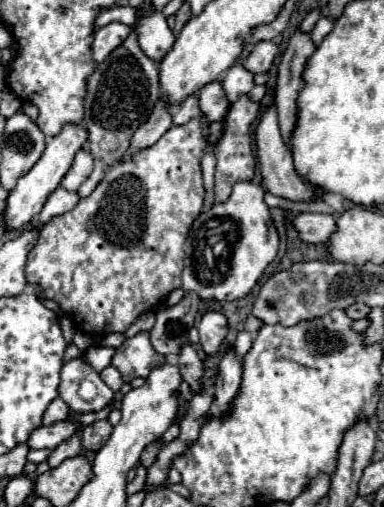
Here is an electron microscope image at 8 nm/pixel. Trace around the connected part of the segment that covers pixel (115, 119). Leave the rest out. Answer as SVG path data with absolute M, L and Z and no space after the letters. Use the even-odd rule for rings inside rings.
M131 30L127 40L119 48L115 48L105 62L97 64L93 76L89 76L83 124L89 128L89 144L95 160L95 170L89 180L79 186L79 198L87 198L103 180L105 172L125 156L131 144L131 136L153 112L155 102L159 98L159 90L161 86L157 64L153 64L153 60L149 60L141 52L137 44L137 30Z

